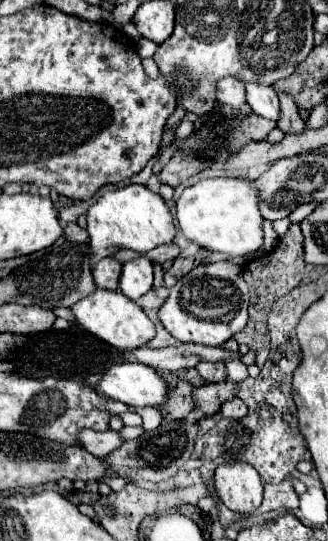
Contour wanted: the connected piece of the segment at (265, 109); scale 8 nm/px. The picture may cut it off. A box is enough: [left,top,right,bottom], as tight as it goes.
[246,82,280,120]

